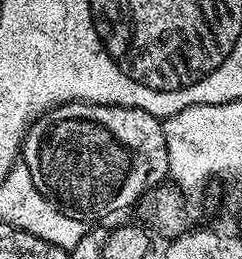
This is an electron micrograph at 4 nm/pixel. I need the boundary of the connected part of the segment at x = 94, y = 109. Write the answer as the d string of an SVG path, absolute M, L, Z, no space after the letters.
M73 100L45 112L31 124L24 136L22 163L30 170L34 186L61 209L81 217L108 216L120 212L165 183L168 176L168 155L164 125L157 117L141 108L113 104L85 104Z

